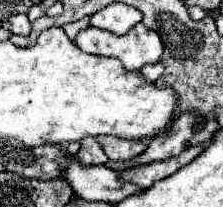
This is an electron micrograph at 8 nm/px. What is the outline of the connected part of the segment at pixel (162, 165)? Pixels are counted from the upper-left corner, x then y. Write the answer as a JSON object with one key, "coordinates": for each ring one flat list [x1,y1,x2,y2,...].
{"coordinates":[[200,143,200,145,194,145,192,149,186,149,178,157,170,157,170,159,164,159,164,161,156,161,156,163,126,169,126,171,120,173,120,179,130,181,130,183,134,183,142,189,150,189,156,181,174,175,178,169,182,169,184,165,194,161,204,149,206,149,206,143]]}

